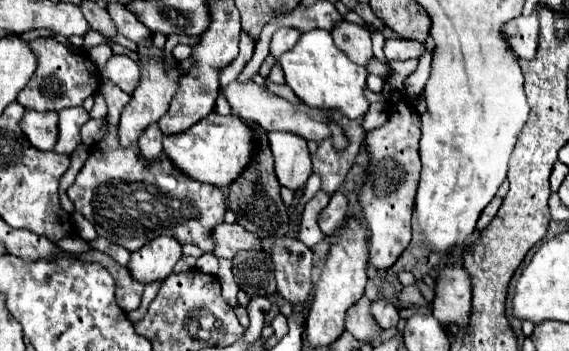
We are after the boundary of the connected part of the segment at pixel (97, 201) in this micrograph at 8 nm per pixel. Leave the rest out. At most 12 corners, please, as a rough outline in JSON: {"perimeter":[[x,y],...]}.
{"perimeter":[[109,80],[109,134],[67,196],[129,252],[161,234],[211,252],[227,210],[165,154],[119,146],[131,96]]}

